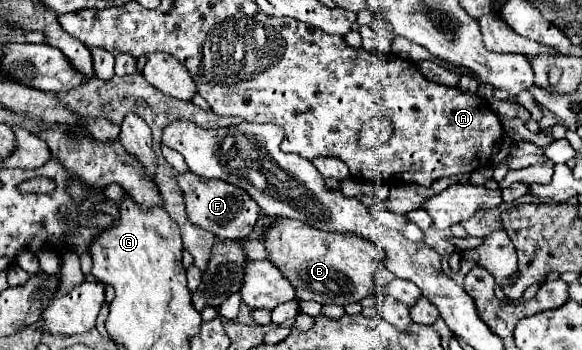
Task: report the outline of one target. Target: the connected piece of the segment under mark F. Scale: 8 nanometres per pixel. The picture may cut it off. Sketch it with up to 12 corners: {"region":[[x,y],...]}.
{"region":[[177,174],[193,224],[245,238],[259,204],[239,186]]}

